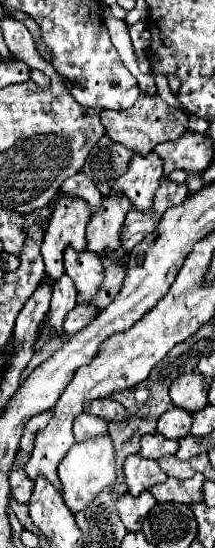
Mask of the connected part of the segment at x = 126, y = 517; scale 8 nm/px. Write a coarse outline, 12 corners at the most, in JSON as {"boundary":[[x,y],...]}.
{"boundary":[[150,492],[122,494],[116,502],[128,532],[138,532],[156,504]]}

